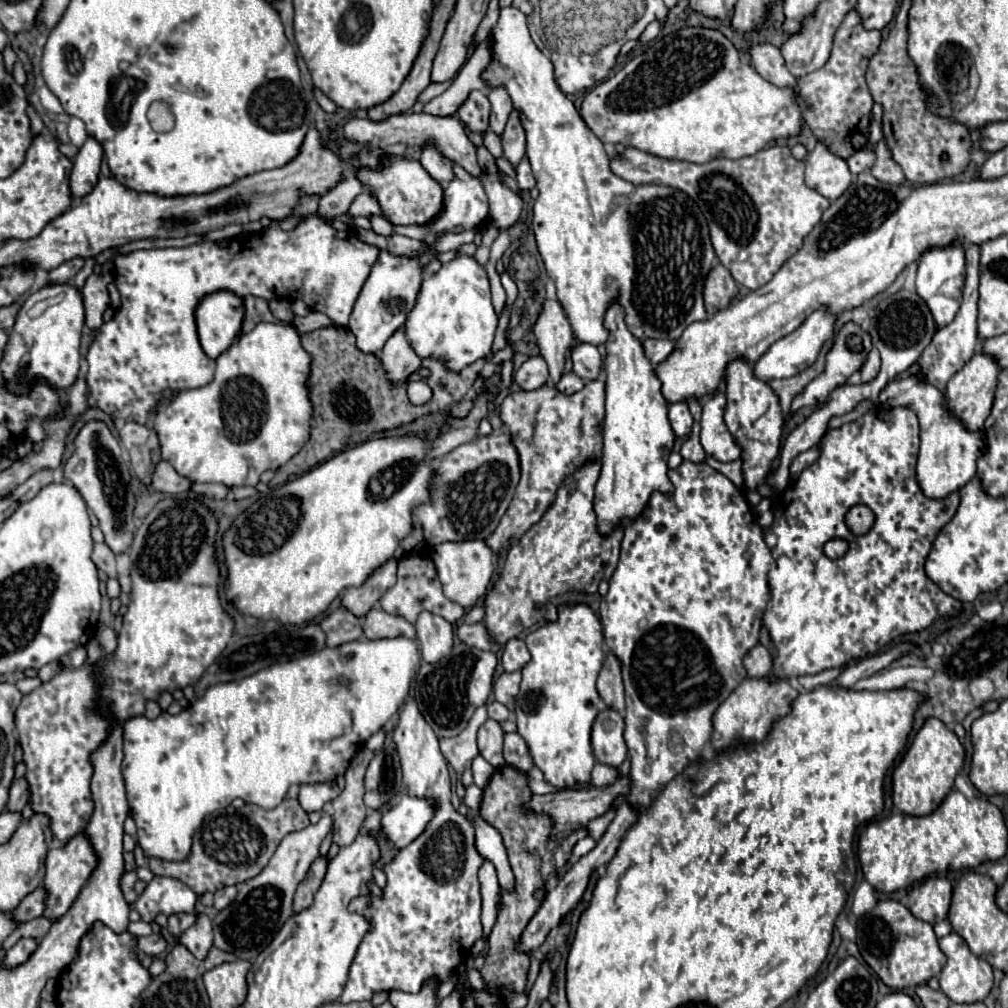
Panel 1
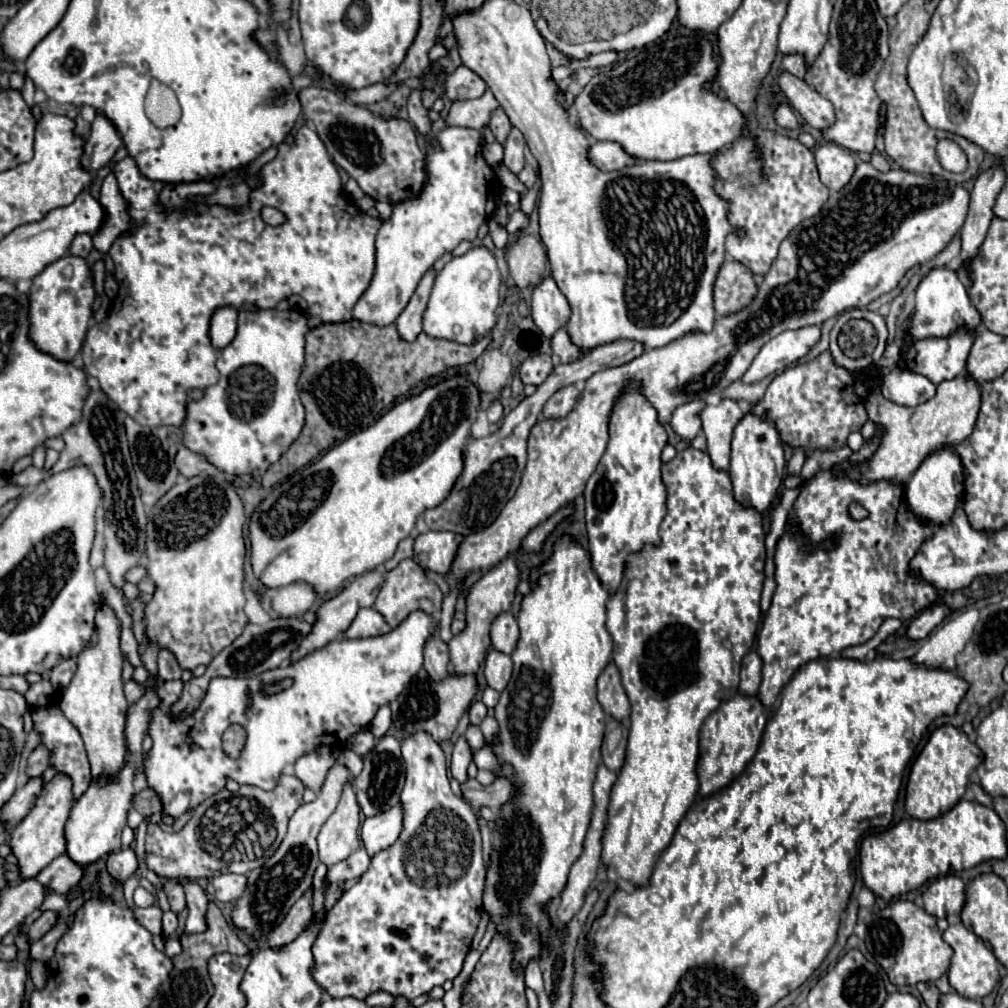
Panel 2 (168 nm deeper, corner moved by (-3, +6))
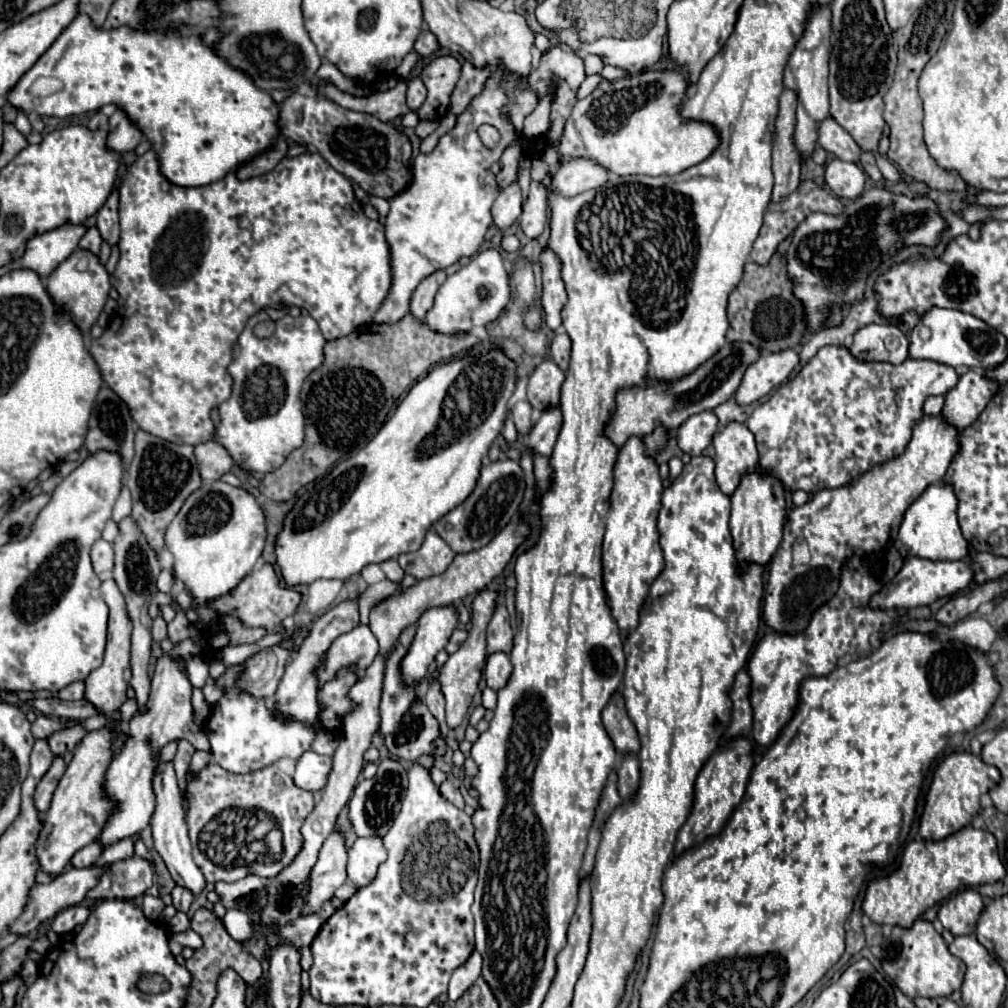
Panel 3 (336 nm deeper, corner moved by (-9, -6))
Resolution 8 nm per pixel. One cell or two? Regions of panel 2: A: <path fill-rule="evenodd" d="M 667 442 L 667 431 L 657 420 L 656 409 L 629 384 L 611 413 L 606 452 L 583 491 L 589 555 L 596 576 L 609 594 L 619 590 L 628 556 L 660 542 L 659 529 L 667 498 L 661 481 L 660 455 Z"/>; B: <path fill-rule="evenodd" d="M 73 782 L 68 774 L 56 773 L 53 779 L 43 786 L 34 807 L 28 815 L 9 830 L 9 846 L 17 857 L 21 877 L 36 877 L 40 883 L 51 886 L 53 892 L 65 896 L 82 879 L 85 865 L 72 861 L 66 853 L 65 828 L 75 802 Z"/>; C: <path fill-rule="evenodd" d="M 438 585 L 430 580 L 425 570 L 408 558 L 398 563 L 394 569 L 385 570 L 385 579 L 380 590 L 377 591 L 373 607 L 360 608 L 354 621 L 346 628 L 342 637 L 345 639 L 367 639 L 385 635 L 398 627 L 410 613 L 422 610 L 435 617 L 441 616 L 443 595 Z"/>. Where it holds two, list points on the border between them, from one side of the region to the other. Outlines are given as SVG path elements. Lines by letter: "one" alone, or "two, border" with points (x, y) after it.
A: one
B: two, border (65, 852), (56, 856), (35, 876)
C: two, border (373, 607), (382, 618), (391, 629)

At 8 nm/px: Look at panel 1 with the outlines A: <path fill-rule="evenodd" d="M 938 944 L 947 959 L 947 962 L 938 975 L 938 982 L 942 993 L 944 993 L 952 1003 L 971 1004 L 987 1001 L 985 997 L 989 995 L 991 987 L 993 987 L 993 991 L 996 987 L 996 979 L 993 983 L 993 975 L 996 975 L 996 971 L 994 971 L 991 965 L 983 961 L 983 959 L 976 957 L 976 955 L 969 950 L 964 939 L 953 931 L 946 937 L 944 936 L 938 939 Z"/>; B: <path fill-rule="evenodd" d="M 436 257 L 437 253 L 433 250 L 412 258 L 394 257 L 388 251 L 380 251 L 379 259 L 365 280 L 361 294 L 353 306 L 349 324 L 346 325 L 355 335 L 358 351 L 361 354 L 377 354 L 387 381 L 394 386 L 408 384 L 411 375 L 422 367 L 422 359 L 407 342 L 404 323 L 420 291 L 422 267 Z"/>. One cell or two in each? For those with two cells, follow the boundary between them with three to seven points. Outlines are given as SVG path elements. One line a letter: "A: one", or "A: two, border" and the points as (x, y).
A: one
B: two, border (403, 328), (400, 327), (384, 343), (378, 353)

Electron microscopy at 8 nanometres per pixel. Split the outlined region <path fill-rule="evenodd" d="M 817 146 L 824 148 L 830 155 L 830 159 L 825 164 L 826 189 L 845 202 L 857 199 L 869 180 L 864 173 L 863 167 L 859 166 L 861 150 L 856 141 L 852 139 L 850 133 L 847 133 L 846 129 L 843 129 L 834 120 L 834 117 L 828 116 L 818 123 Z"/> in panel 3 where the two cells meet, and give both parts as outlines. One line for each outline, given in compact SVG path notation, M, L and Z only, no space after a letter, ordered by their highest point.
M828 116L818 123L817 146L824 148L830 157L859 164L860 147L834 117Z
M835 157L825 164L825 177L826 189L845 202L857 199L869 182L862 166Z

